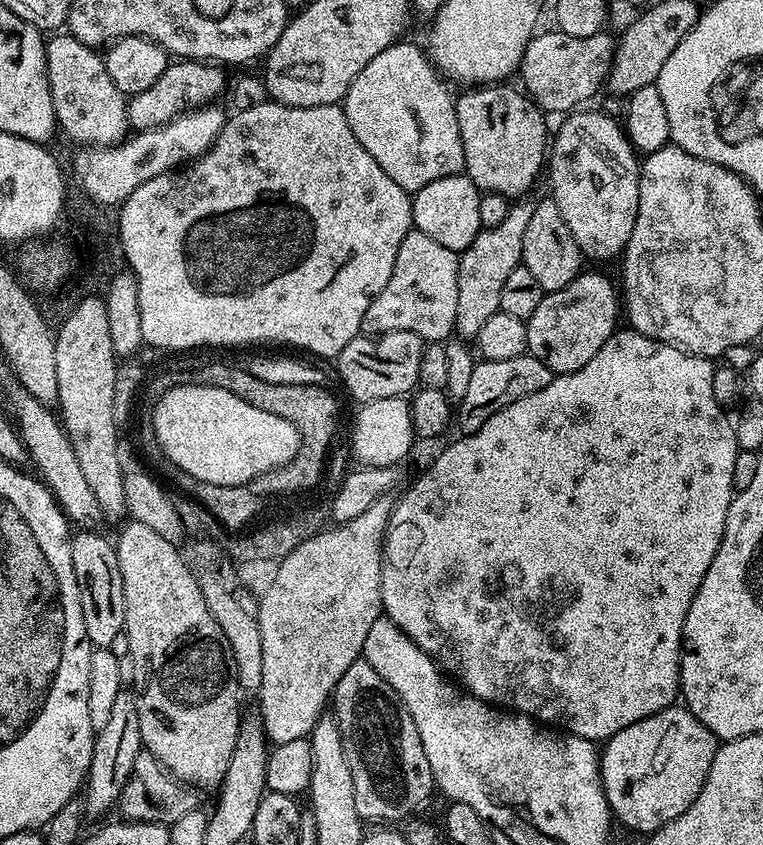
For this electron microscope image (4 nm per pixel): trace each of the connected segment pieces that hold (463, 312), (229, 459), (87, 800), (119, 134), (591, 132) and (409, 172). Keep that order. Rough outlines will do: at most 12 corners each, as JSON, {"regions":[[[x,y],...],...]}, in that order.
{"regions":[[[536,204],[506,218],[459,253],[456,332],[475,338],[500,311],[502,285],[522,262]],[[174,385],[152,409],[174,466],[251,485],[291,465],[299,432],[218,386]],[[121,687],[95,733],[82,789],[89,821],[117,807],[142,751],[138,695]],[[71,34],[44,49],[59,131],[106,148],[130,132],[103,55]],[[603,110],[565,115],[552,192],[592,260],[634,234],[640,164]],[[416,44],[362,66],[342,107],[409,194],[464,172],[456,101]]]}

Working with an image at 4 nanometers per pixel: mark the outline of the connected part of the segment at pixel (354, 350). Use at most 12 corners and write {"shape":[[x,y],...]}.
{"shape":[[361,334],[334,364],[359,402],[420,384],[424,339]]}

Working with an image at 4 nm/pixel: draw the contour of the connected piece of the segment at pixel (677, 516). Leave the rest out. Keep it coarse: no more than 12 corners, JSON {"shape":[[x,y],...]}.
{"shape":[[631,330],[395,501],[382,612],[589,742],[677,703],[732,505]]}

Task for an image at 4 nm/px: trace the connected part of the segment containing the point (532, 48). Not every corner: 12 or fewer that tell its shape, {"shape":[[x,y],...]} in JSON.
{"shape":[[533,35],[518,76],[545,113],[568,114],[605,87],[616,53],[590,38]]}

